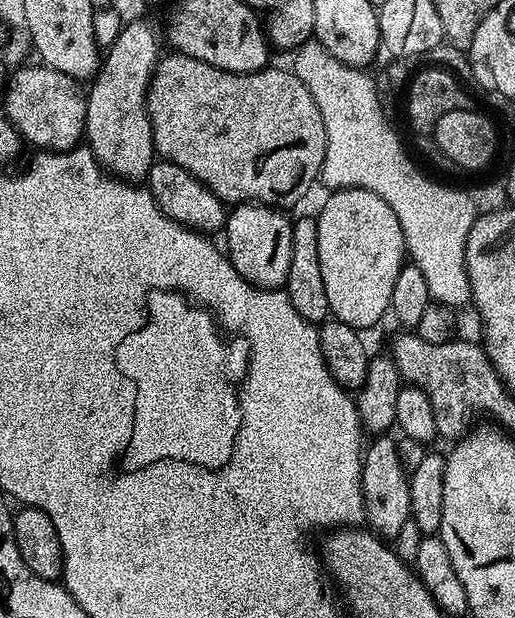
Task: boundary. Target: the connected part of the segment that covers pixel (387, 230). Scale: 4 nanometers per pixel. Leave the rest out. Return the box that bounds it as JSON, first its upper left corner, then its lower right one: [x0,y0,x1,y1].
[317,188,407,330]

